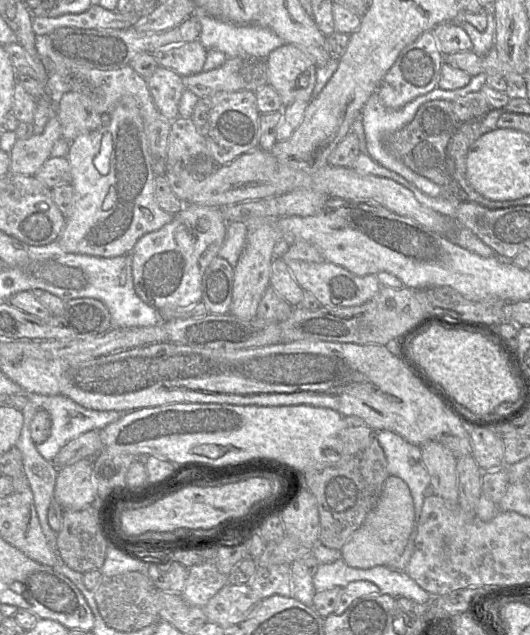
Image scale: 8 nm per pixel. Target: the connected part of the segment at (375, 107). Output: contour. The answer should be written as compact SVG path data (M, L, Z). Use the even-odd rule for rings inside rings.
M484 72L477 74L471 77L470 82L465 87L459 88L459 89L443 90L436 87L432 91L416 97L415 99L407 103L404 107L398 110L391 110L386 108L380 101L380 98L378 97L377 93L373 93L370 96L370 98L367 100L367 102L365 103L365 105L363 106L360 112L360 117L362 119L364 132L365 132L364 152L381 166L393 172L396 172L397 174L405 178L408 182L413 184L424 194L431 197L437 197L437 196L443 195L444 190L441 186L435 184L434 182L430 181L429 179L425 177L422 177L416 174L407 166L405 166L401 161L396 159L392 154L390 154L382 145L382 135L387 132L399 130L405 125L407 125L409 122L411 122L415 114L417 113L419 107L425 102L428 102L431 100L454 101L460 97L465 96L466 94L470 92L479 92L482 86L485 84L487 76L488 75Z

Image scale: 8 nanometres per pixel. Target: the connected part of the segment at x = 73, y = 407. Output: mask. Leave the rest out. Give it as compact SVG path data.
M26 393L28 395L28 403L22 410L23 425L29 423L40 410L46 410L51 417L51 433L48 439L42 443L37 443L36 448L41 456L47 461L54 462L60 449L72 439L90 430L102 430L108 424L117 421L124 413L115 410L98 411L87 409L69 397L63 395L41 395L34 393Z

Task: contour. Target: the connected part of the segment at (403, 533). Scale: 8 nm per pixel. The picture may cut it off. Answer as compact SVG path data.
M389 475L384 482L380 497L360 528L341 548L341 558L353 568L368 569L389 565L403 553L412 531L414 503L407 483Z

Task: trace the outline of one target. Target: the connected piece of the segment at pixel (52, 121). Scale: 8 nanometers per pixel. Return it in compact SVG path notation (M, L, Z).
M53 114L40 134L28 139L17 139L11 152L10 172L22 175L36 175L50 157L56 142L62 137L61 124Z

